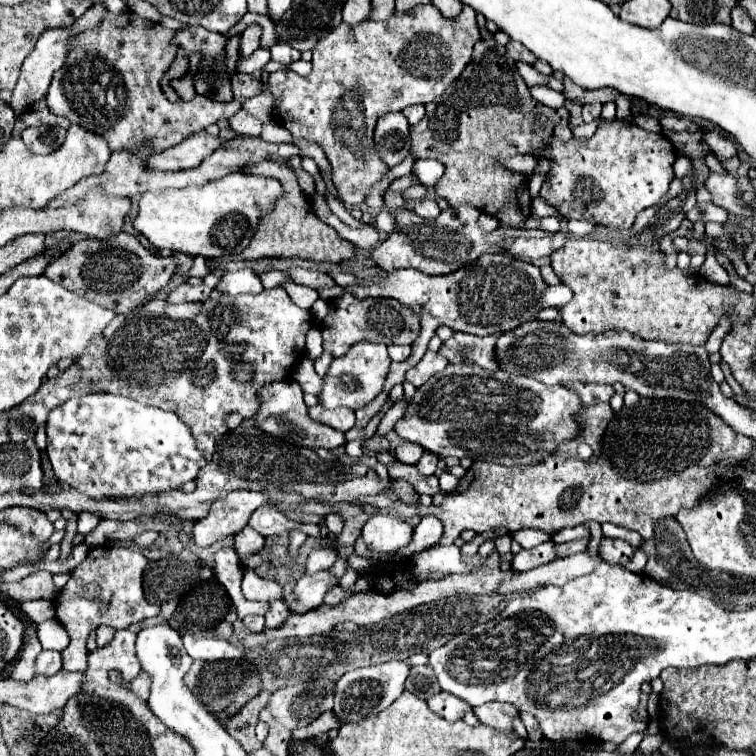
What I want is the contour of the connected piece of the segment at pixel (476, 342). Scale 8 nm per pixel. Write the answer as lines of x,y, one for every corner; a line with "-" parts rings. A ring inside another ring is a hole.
454,333
448,341
442,343
440,353
450,363
472,363
486,371
498,371
498,363
494,361
494,345
498,335
478,337
466,333

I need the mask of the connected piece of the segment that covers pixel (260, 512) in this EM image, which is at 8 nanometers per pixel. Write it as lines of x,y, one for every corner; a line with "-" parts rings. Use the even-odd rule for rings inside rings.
266,507
266,509
256,509
256,513
250,517
248,525
252,529
256,529
260,535
264,537
276,537
286,533
288,529
300,527
296,521
288,519
286,515
282,515
276,507

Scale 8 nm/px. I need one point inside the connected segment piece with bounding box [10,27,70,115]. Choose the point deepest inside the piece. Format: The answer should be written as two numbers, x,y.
49,54

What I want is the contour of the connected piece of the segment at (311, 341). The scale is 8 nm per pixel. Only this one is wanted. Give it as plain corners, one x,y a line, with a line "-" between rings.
312,327
310,333
306,335
306,355
310,361
316,361
322,355
322,337
320,337
320,329

